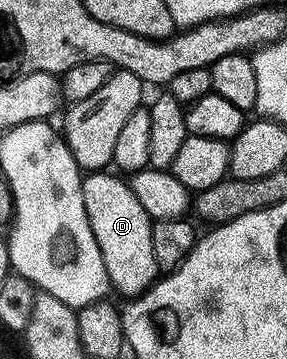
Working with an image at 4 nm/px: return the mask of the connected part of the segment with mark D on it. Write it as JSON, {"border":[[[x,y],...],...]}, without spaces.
{"border":[[[89,172],[82,177],[83,204],[95,244],[101,249],[110,287],[121,294],[129,294],[125,296],[136,296],[145,293],[159,277],[155,252],[151,248],[154,219],[150,218],[143,204],[139,204],[132,185],[124,177],[109,173]]]}

